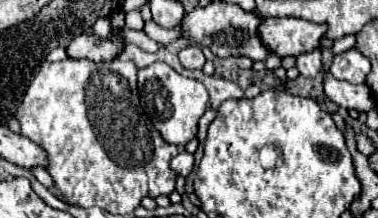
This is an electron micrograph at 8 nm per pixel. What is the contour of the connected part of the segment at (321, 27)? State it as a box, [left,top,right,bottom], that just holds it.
[258,18,328,56]

